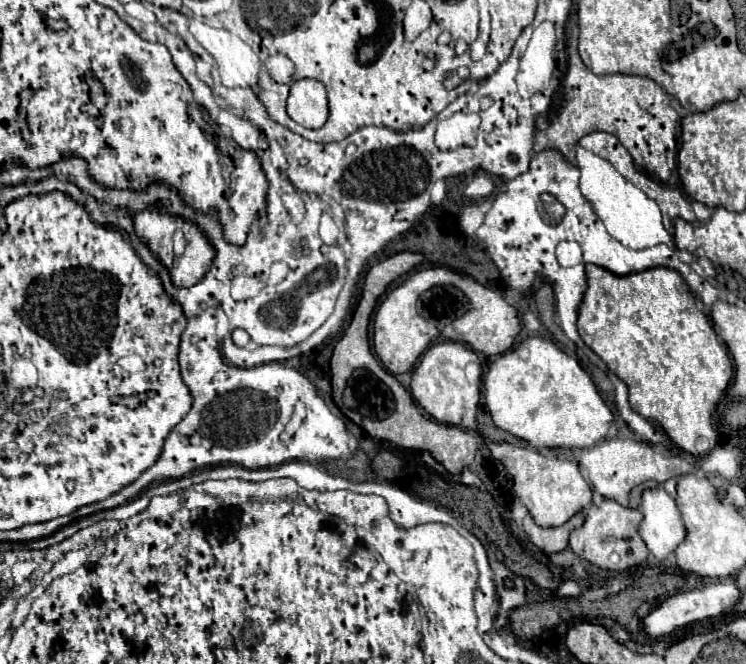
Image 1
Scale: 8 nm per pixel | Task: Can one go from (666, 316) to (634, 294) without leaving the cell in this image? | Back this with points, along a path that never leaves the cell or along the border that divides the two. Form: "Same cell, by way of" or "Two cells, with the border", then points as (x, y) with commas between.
Same cell, by way of (649, 306)

